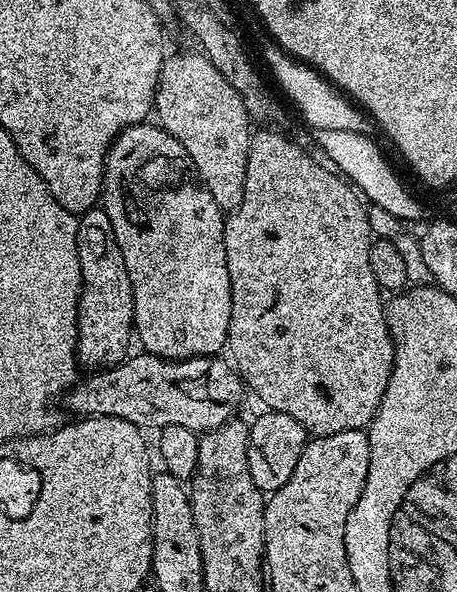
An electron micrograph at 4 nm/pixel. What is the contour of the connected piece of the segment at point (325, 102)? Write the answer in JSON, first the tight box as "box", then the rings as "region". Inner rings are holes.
{"box":[258,32,373,133],"region":[[[266,32],[258,38],[265,62],[276,78],[283,92],[294,102],[303,118],[313,129],[348,130],[371,133],[373,123],[365,113],[356,107],[346,96],[342,95],[331,81],[320,75],[316,69],[309,67],[304,61],[289,56],[281,46]]]}

